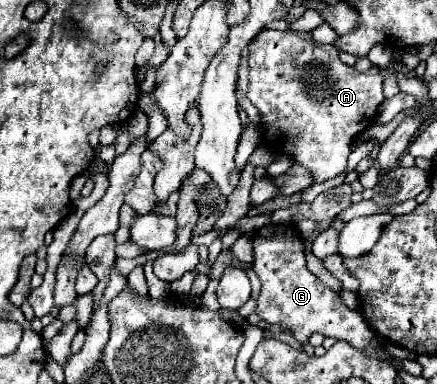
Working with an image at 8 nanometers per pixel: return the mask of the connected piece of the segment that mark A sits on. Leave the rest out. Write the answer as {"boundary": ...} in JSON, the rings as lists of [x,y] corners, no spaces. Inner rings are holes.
{"boundary":[[[262,30],[250,44],[248,66],[248,100],[260,110],[266,142],[272,140],[273,142],[268,142],[270,146],[280,146],[284,152],[294,156],[296,164],[310,168],[316,182],[324,182],[344,174],[352,140],[356,138],[356,134],[374,124],[378,104],[382,102],[382,76],[378,74],[378,68],[372,66],[372,70],[360,74],[356,72],[356,68],[340,62],[338,50],[334,46],[314,42],[310,32],[292,30]]]}

